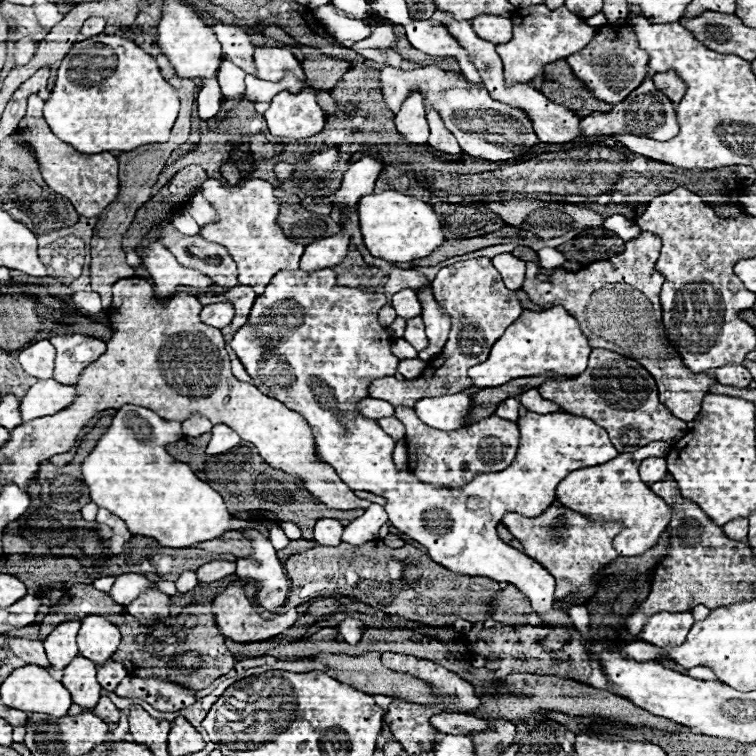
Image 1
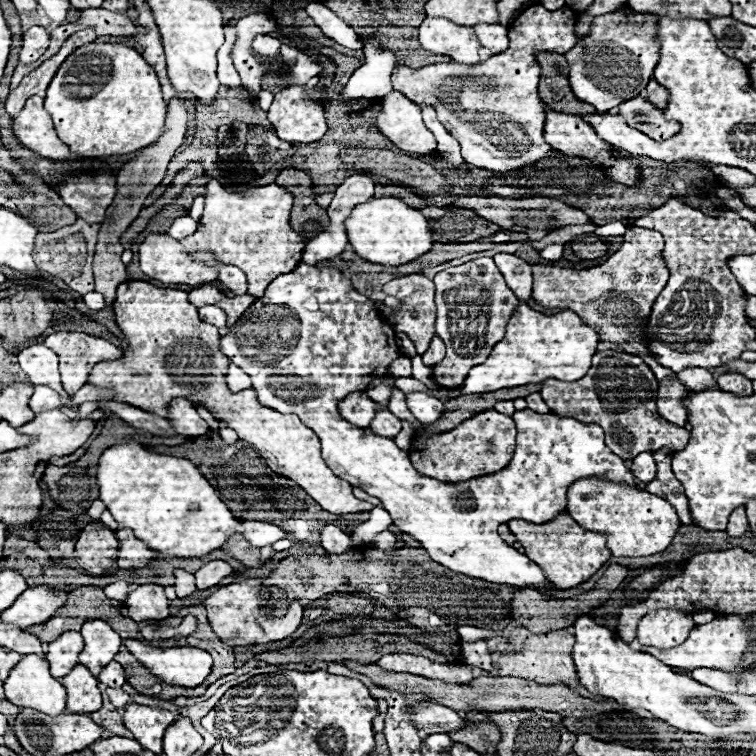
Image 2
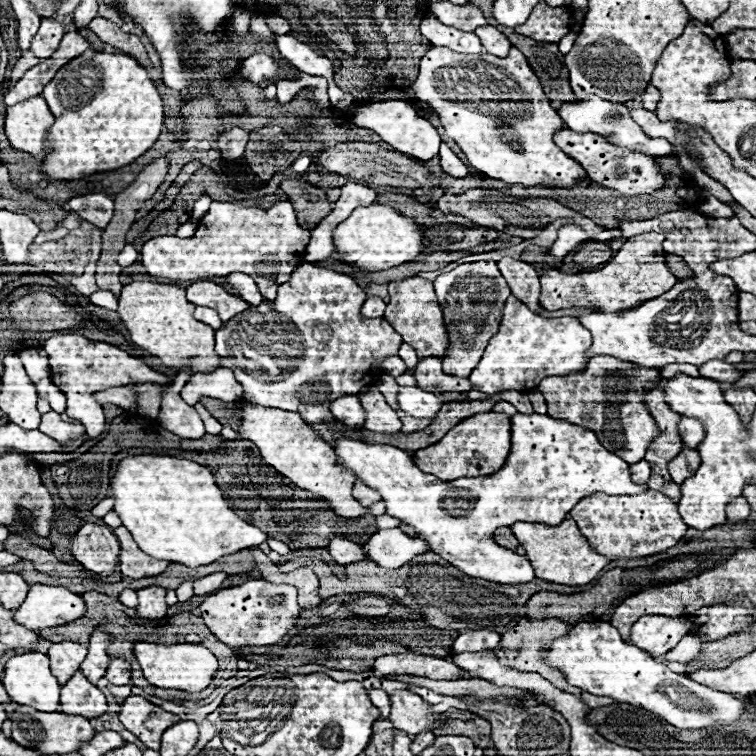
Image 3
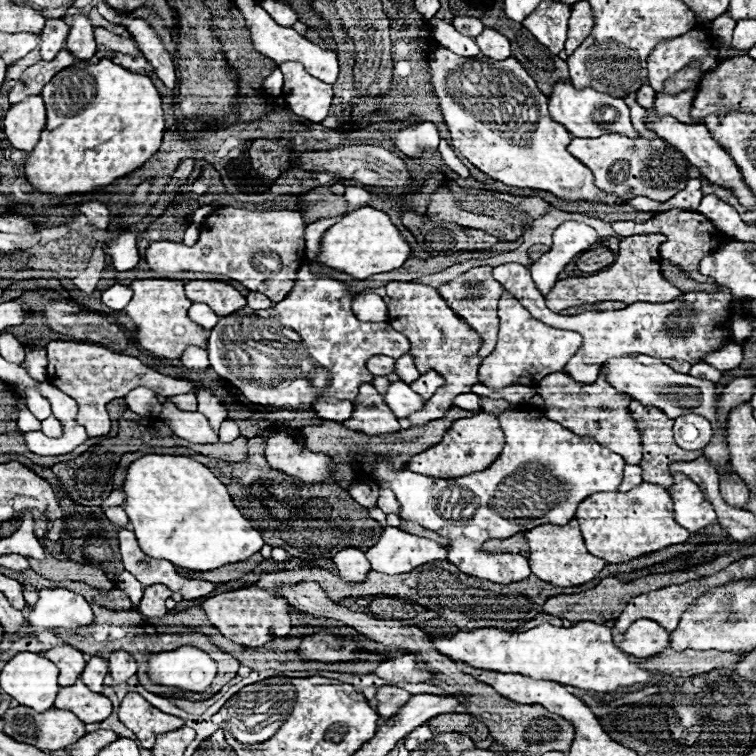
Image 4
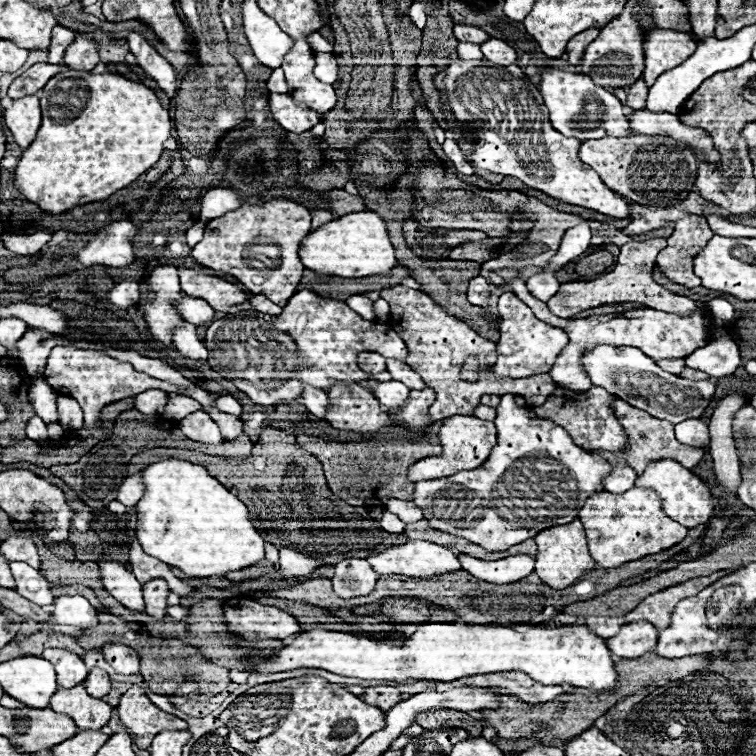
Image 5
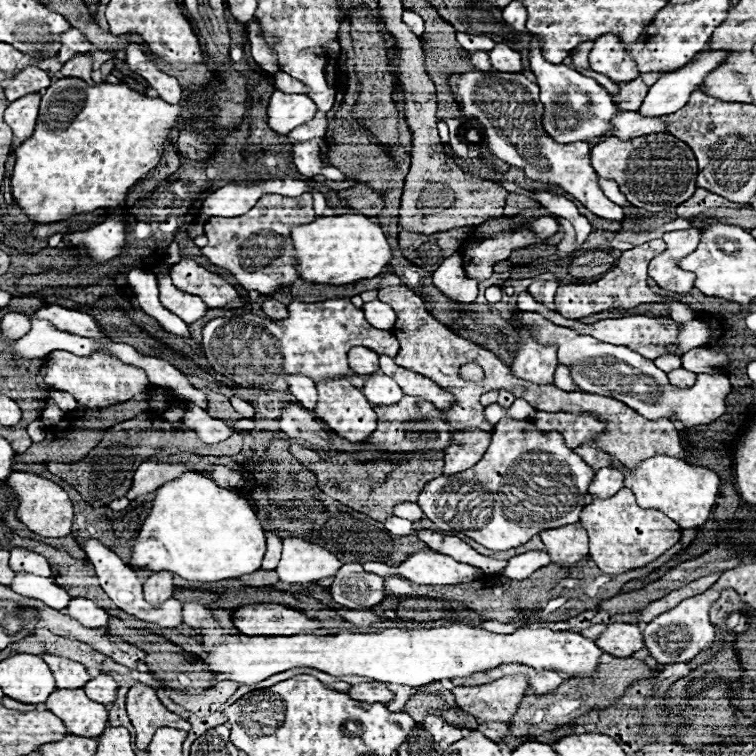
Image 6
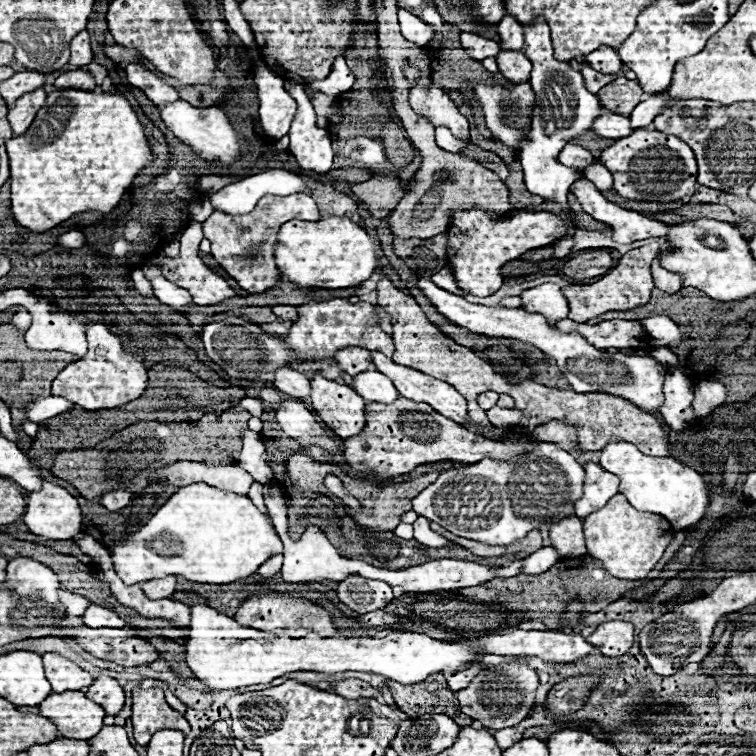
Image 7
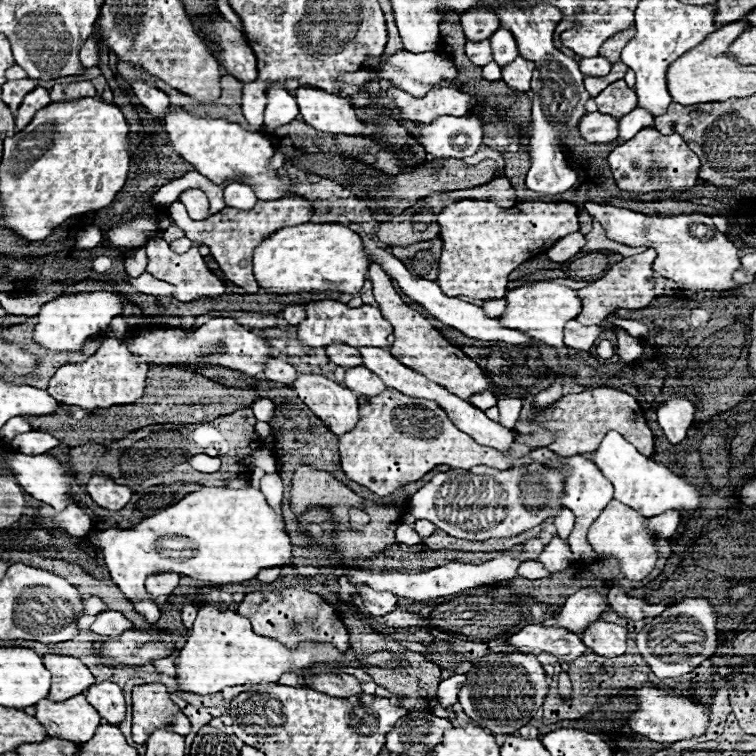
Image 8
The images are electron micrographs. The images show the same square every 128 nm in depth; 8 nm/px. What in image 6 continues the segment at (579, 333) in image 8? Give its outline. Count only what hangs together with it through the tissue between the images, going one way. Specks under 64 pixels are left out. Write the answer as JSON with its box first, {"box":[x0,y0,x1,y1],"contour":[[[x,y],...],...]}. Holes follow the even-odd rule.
{"box":[518,292,678,360],"contour":[[[522,292],[518,294],[518,310],[526,310],[526,312],[540,312],[544,318],[548,318],[550,322],[558,324],[558,326],[566,326],[566,328],[574,328],[576,332],[582,332],[582,334],[588,334],[588,336],[594,336],[596,340],[600,342],[606,342],[606,344],[614,344],[614,346],[628,346],[630,350],[650,358],[650,360],[656,360],[658,356],[662,354],[676,354],[676,346],[674,346],[674,340],[676,340],[676,334],[678,334],[678,328],[676,324],[670,324],[670,326],[664,326],[660,324],[656,318],[650,318],[650,316],[628,316],[628,318],[608,318],[608,320],[598,320],[594,324],[582,324],[580,320],[568,320],[564,316],[560,316],[558,312],[552,312],[548,308],[544,308],[544,304],[538,304],[534,302],[534,298],[528,294],[528,292]]]}

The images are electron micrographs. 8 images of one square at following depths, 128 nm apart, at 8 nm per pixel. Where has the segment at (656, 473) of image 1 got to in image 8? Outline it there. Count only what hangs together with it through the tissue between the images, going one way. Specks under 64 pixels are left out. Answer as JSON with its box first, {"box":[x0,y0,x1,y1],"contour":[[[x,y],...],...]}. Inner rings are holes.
{"box":[514,448,612,560],"contour":[[[538,448],[538,450],[532,450],[530,454],[514,460],[514,468],[522,466],[522,464],[546,464],[550,468],[560,468],[560,466],[570,466],[570,472],[566,476],[566,484],[564,484],[564,494],[562,494],[562,500],[560,504],[570,508],[574,514],[576,514],[576,526],[572,530],[572,534],[568,536],[568,542],[570,542],[570,548],[574,552],[574,558],[576,560],[594,560],[596,558],[596,552],[590,548],[588,540],[586,540],[586,532],[590,530],[590,524],[598,518],[598,512],[602,512],[602,508],[606,508],[606,504],[612,500],[612,484],[610,480],[606,480],[602,476],[602,472],[596,468],[594,462],[586,460],[584,456],[576,454],[576,456],[568,456],[568,458],[562,458],[562,456],[556,456],[556,452],[548,450],[548,448]]]}

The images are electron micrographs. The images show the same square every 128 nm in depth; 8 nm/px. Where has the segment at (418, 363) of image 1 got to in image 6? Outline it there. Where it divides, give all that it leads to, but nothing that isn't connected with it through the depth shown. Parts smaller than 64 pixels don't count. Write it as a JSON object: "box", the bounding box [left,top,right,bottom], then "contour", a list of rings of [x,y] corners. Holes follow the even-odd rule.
{"box":[350,348,378,374],"contour":[[[352,348],[350,350],[350,368],[354,374],[374,374],[378,372],[378,354],[370,352],[368,348]]]}

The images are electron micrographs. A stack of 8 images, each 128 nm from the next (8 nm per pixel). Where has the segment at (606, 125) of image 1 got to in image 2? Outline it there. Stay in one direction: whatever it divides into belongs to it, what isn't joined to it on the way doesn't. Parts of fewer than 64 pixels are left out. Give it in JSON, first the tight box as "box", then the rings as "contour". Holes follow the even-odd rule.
{"box":[612,96,680,140],"contour":[[[636,96],[632,100],[626,100],[624,104],[620,104],[618,108],[614,108],[612,112],[620,114],[626,118],[626,122],[644,132],[646,136],[650,136],[652,140],[668,140],[670,136],[676,136],[680,132],[680,124],[674,120],[664,120],[662,110],[658,110],[656,106],[652,106],[646,98]]]}

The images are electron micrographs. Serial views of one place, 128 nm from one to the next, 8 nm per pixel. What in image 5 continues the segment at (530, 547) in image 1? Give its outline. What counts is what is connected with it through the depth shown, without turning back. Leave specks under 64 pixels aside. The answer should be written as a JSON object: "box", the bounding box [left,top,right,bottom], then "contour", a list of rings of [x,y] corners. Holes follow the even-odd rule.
{"box":[534,520,596,590],"contour":[[[578,520],[566,524],[566,526],[554,526],[554,528],[546,528],[542,532],[538,532],[534,536],[536,544],[538,544],[538,554],[536,554],[536,568],[534,572],[552,588],[562,590],[572,586],[582,574],[586,574],[588,570],[592,570],[596,566],[596,562],[592,560],[592,556],[588,554],[588,544],[586,544],[586,536],[584,536],[584,528]]]}

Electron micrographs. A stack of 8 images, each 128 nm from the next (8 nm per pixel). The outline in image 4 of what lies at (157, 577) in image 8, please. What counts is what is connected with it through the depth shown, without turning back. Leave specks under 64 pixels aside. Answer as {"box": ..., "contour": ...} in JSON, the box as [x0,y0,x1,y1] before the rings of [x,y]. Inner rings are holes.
{"box":[138,584,172,618],"contour":[[[152,584],[152,586],[146,586],[144,588],[144,598],[142,602],[138,604],[138,610],[144,614],[144,616],[150,616],[150,618],[162,618],[168,614],[164,602],[172,596],[172,592],[164,586],[164,584]]]}

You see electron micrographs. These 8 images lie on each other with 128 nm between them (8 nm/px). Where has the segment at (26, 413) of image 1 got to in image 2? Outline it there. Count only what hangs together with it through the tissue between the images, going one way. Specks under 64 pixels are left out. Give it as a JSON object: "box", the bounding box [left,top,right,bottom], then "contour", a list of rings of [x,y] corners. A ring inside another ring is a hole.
{"box":[30,384,114,414],"contour":[[[90,384],[82,386],[74,396],[70,396],[70,410],[78,410],[78,406],[82,402],[102,402],[102,400],[110,400],[110,396],[114,396],[112,392],[106,392],[106,388],[90,388]],[[34,386],[34,394],[30,398],[30,408],[40,414],[40,412],[46,412],[46,410],[54,410],[54,408],[62,408],[62,398],[58,396],[58,392],[54,392],[52,388],[48,386]]]}

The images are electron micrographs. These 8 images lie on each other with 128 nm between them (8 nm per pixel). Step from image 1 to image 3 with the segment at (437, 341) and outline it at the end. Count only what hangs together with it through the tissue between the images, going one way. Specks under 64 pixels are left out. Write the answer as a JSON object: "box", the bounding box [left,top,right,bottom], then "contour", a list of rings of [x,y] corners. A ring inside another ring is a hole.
{"box":[414,358,470,392],"contour":[[[426,358],[418,362],[414,370],[416,386],[426,388],[426,392],[470,392],[468,378],[452,378],[442,372],[440,358]]]}

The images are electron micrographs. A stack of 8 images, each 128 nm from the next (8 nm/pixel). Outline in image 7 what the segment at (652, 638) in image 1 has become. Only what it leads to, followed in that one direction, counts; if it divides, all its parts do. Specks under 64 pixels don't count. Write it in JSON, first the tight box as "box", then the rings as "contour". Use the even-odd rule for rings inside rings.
{"box":[586,620,634,658],"contour":[[[610,620],[596,626],[594,634],[586,638],[592,646],[596,646],[604,656],[616,658],[626,654],[634,644],[634,628],[630,622]]]}

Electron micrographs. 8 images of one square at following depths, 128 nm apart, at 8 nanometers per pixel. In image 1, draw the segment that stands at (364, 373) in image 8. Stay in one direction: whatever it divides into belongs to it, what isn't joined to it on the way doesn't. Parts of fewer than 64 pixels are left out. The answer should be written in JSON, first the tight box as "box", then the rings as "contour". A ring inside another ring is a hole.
{"box":[414,392,472,430],"contour":[[[466,392],[422,398],[414,404],[416,416],[424,424],[428,424],[436,430],[462,428],[466,424],[464,418],[470,408],[472,408],[472,400],[470,400],[470,394],[466,394]]]}

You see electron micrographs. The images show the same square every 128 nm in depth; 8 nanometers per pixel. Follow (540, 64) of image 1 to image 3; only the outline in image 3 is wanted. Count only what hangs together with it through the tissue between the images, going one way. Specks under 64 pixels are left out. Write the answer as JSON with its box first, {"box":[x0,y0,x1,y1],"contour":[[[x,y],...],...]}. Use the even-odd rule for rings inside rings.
{"box":[412,2,586,188],"contour":[[[540,2],[530,18],[514,28],[516,34],[530,37],[538,42],[552,42],[558,44],[570,32],[570,8],[550,8],[546,2]],[[432,46],[422,58],[420,74],[412,84],[412,90],[420,102],[432,106],[440,114],[446,134],[460,146],[466,160],[488,178],[502,180],[506,184],[522,184],[526,188],[574,188],[586,178],[586,170],[554,144],[554,132],[564,128],[564,122],[550,106],[550,100],[542,92],[540,80],[520,50],[512,48],[506,58],[496,58],[490,54],[462,56],[458,52],[450,52],[450,48]]]}

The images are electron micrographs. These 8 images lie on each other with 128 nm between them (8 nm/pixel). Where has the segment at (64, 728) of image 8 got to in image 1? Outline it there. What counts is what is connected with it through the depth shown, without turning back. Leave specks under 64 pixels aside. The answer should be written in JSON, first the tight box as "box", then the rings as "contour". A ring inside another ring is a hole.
{"box":[62,656,102,710],"contour":[[[76,656],[64,668],[62,684],[66,684],[66,688],[72,694],[74,704],[78,704],[80,708],[92,710],[100,700],[102,686],[96,680],[96,666],[84,656]]]}

